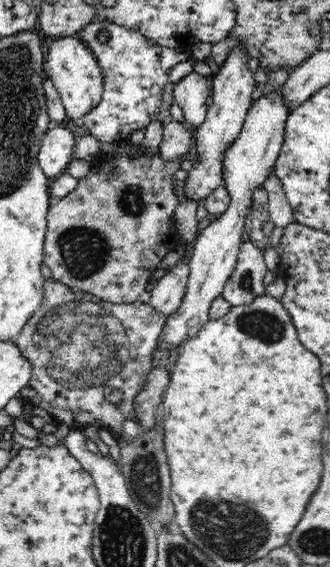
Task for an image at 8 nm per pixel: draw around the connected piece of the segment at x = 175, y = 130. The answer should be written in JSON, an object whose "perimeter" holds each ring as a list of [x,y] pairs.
{"perimeter":[[[172,119],[164,125],[163,141],[157,147],[158,154],[163,161],[175,159],[187,154],[191,146],[195,144],[195,139],[193,131],[185,122]]]}

